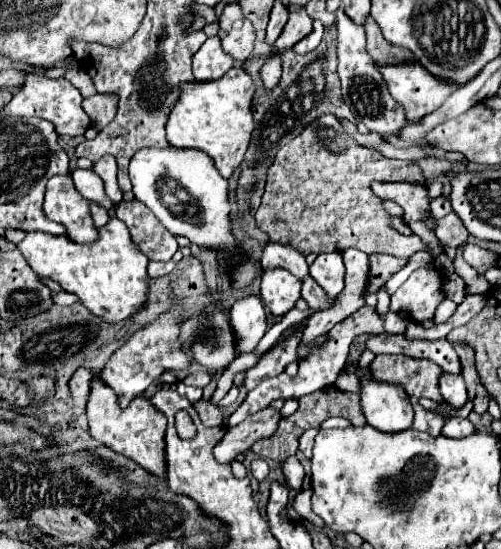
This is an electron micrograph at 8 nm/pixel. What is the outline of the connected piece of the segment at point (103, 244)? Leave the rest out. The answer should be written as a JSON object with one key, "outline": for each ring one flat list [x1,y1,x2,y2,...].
{"outline":[[111,217,109,223,99,229,99,239,89,245,71,243,65,235,53,237,43,233,27,233,17,247,37,275,57,281,63,291,77,295,93,315,107,323,117,325,139,313,147,303,149,259,137,249,131,241,129,229,117,217]]}

